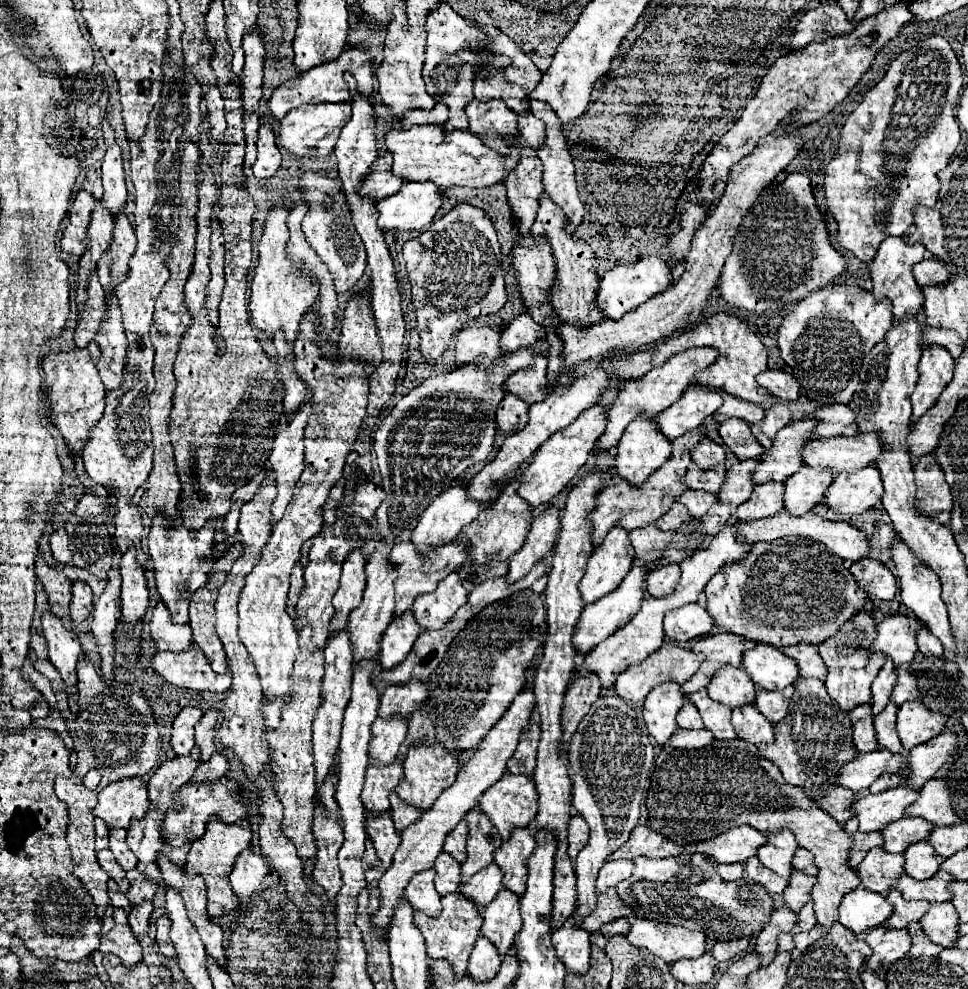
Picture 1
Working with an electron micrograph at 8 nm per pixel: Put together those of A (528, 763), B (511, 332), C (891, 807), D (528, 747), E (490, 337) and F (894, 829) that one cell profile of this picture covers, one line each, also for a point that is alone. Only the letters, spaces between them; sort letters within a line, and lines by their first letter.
A D
B
C
E
F

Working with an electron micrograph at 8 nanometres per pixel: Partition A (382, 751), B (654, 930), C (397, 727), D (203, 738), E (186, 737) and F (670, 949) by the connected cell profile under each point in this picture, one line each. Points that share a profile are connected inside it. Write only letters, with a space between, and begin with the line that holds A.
A C
B F
D
E

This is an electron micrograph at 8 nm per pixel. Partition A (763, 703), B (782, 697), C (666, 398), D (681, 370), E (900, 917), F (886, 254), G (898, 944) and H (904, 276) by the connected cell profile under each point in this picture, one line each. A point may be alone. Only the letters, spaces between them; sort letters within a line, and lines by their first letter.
A B
C D
E
F H
G

